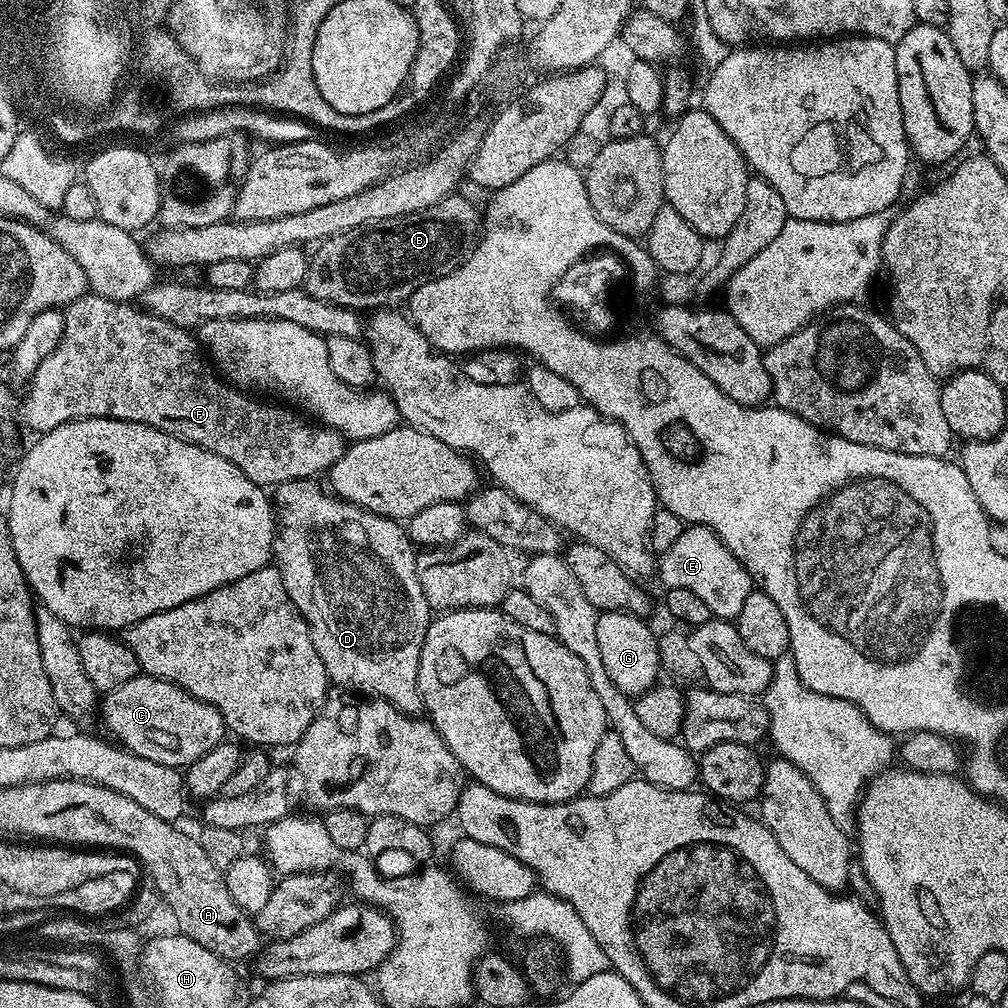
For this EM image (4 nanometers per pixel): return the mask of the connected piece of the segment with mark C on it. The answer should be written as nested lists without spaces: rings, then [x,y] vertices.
[[[138,674],[130,678],[130,682],[122,682],[122,686],[118,686],[112,692],[103,693],[102,710],[103,706],[104,724],[109,732],[107,735],[128,751],[142,758],[150,758],[150,762],[162,762],[162,766],[183,769],[202,758],[206,750],[214,750],[214,746],[225,743],[226,740],[224,719],[213,704],[202,702],[178,685],[159,680],[156,676]]]

